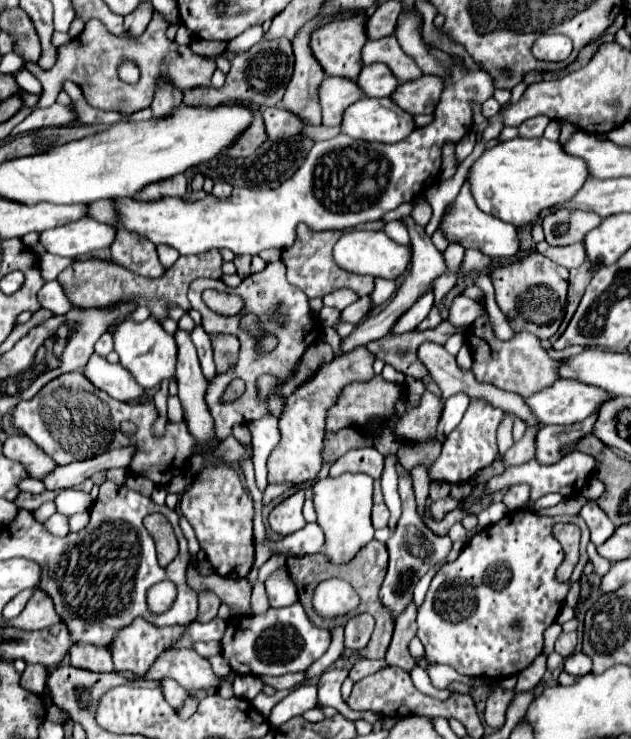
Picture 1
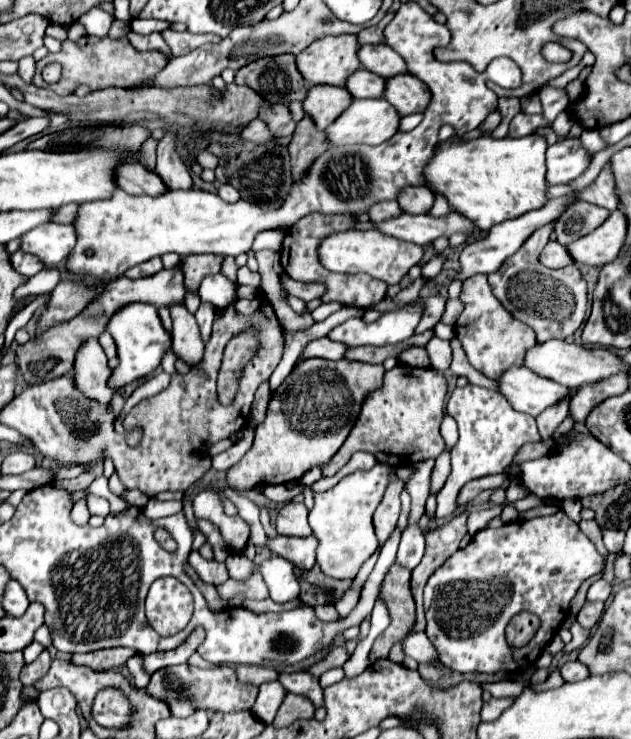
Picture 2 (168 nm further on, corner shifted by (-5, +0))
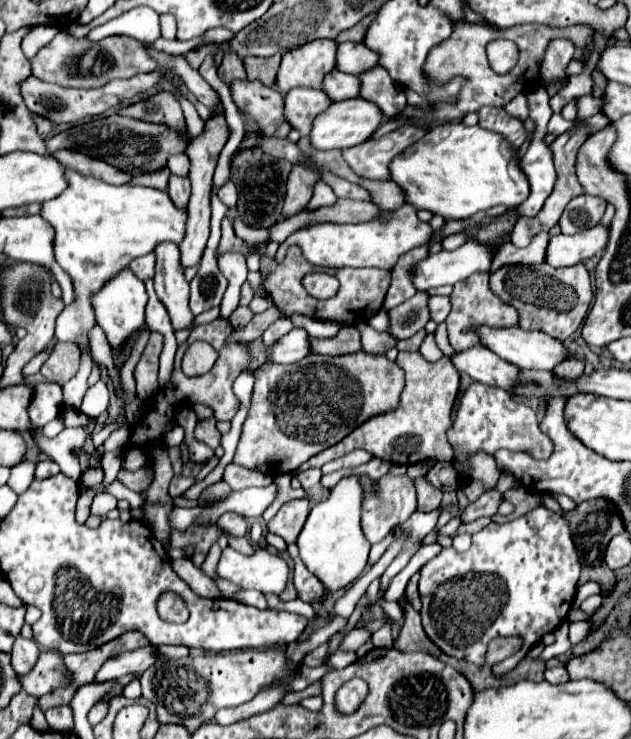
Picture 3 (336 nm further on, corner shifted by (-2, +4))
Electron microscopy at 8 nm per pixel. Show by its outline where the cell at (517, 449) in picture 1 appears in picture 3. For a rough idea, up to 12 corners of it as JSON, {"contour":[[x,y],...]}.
{"contour":[[566,360],[554,368],[554,376],[566,382],[584,372],[582,360]]}

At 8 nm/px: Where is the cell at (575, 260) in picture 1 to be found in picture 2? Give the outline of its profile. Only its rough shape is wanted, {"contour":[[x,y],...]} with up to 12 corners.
{"contour":[[547,242],[539,254],[547,268],[573,264],[567,248],[559,242]]}

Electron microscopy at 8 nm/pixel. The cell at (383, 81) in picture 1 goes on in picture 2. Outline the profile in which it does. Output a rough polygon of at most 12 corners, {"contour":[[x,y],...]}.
{"contour":[[359,68],[345,88],[353,98],[381,98],[385,80]]}

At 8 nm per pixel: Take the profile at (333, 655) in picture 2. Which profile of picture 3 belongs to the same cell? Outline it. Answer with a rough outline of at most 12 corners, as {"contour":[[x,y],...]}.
{"contour":[[352,630],[338,650],[358,650],[370,630]]}

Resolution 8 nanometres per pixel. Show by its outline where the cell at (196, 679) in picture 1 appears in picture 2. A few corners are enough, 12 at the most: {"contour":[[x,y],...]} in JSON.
{"contour":[[233,666],[161,668],[145,690],[173,716],[251,710]]}

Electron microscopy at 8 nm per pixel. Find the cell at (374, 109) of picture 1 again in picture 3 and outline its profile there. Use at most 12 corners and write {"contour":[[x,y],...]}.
{"contour":[[364,98],[332,102],[318,114],[318,150],[366,142],[386,120]]}

